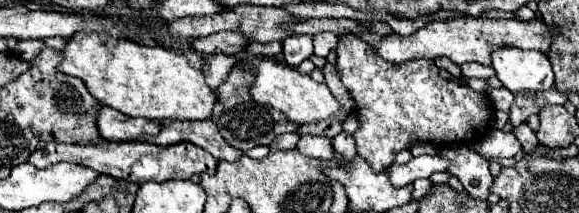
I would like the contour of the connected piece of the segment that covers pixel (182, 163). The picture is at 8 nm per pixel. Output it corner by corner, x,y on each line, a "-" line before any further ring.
41,142
37,150
29,156
29,162
37,168
47,168
55,162
75,162
87,166
91,170
99,170
99,174
109,174
117,180
127,180
135,184
145,184
149,180
165,182
165,180
189,180
193,174
215,174
217,160
203,148
197,148
191,142
177,142
171,146
157,146
149,142
107,142
107,146
81,146
81,144
47,144

